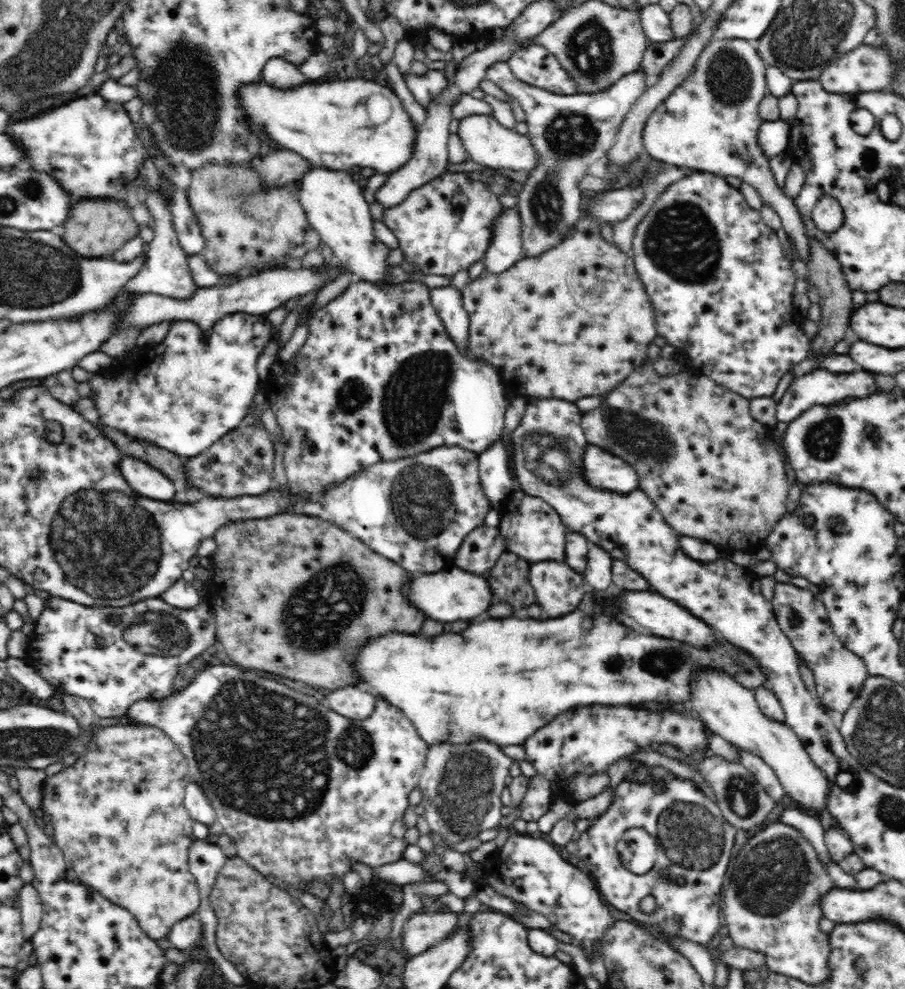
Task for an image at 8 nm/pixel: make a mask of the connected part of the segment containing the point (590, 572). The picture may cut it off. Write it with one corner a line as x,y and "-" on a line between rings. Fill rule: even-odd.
588,542
587,566
582,573
587,588
605,590
612,584
613,558
608,551

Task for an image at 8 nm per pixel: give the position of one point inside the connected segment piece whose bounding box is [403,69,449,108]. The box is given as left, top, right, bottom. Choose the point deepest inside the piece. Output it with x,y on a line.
425,87

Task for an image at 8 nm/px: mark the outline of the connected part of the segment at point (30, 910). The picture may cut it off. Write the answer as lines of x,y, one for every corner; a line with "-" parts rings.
31,883
24,884
20,889
19,903
23,934
26,940
31,941
32,936
38,932
43,917
42,901

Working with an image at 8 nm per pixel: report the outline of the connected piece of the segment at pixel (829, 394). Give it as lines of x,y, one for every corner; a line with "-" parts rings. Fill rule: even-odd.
814,369
808,374
795,378
780,403
777,405
777,422
792,422
805,410
814,405
832,405
844,402
846,398
864,399
879,393
876,380
870,372
852,372
852,374
830,374
828,370

